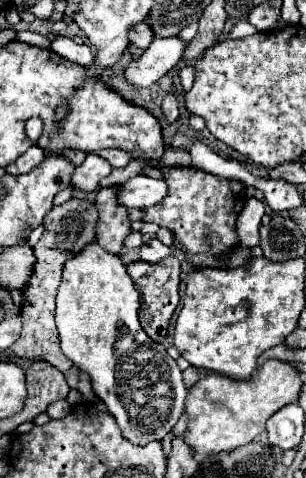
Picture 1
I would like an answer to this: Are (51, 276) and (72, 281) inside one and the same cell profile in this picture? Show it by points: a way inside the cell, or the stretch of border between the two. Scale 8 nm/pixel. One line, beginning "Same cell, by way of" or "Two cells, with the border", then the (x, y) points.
Two cells, with the border (72, 361), (61, 350), (61, 341), (55, 322), (56, 297), (58, 287), (62, 282), (66, 261), (78, 255), (86, 245), (95, 242)

